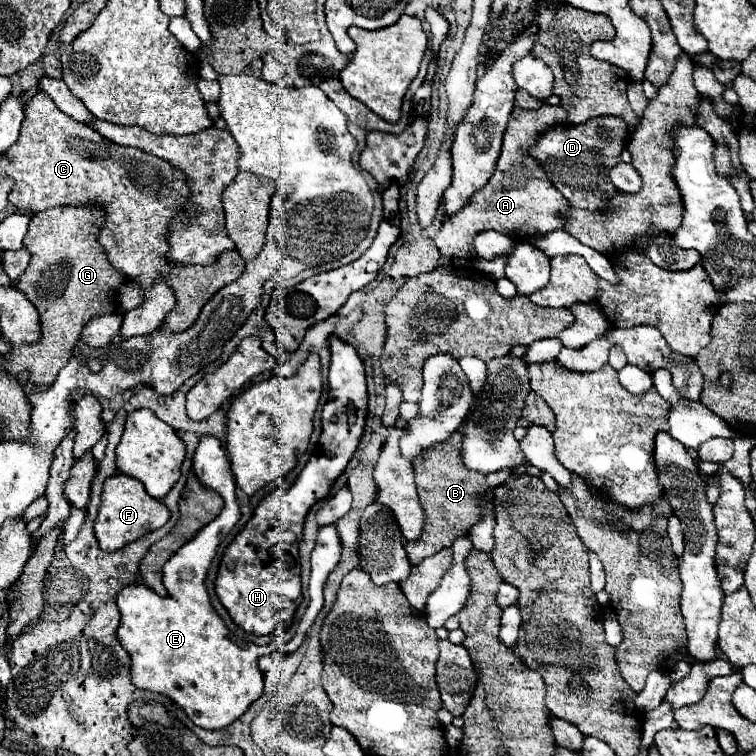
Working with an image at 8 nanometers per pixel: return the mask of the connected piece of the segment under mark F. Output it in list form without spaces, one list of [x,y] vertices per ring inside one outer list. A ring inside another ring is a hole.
[[[114,475],[104,483],[102,491],[102,505],[98,511],[98,519],[94,525],[96,539],[100,543],[100,549],[104,551],[118,551],[126,547],[128,543],[144,537],[150,531],[160,529],[170,519],[170,511],[166,505],[154,497],[150,497],[144,489],[144,485],[138,479],[132,479],[128,475]]]

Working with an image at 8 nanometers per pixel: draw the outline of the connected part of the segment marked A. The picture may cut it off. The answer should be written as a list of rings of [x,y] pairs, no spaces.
[[[544,103],[536,111],[524,111],[518,107],[512,111],[494,175],[478,193],[468,199],[468,203],[458,213],[446,215],[442,219],[442,227],[436,233],[434,243],[444,257],[472,261],[476,257],[472,241],[480,231],[486,229],[510,235],[516,243],[526,241],[530,233],[550,233],[562,229],[560,213],[568,207],[568,201],[564,201],[564,197],[560,197],[560,191],[552,187],[552,183],[544,175],[544,169],[540,169],[540,163],[528,155],[532,141],[536,141],[542,131],[558,123],[564,123],[564,111],[548,103]]]

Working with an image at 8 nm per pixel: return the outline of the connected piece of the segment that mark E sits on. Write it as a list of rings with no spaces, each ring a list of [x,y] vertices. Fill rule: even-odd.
[[[202,437],[194,453],[194,473],[198,481],[216,489],[224,499],[220,515],[208,523],[192,541],[182,545],[164,565],[164,587],[168,597],[158,597],[142,583],[124,587],[118,595],[118,609],[122,613],[118,639],[132,657],[132,683],[138,689],[168,695],[184,709],[188,719],[202,729],[222,729],[242,717],[248,707],[262,695],[264,681],[258,669],[258,659],[270,653],[268,645],[248,645],[240,649],[226,633],[226,625],[212,609],[204,579],[216,555],[220,541],[232,531],[240,519],[236,501],[236,483],[230,475],[226,453],[216,437]],[[184,569],[192,571],[192,579],[180,579]]]

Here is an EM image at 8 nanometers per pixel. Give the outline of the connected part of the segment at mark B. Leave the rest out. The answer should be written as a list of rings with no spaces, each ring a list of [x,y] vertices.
[[[456,431],[448,441],[432,445],[432,449],[426,449],[426,459],[414,463],[414,473],[416,473],[416,489],[420,503],[426,511],[426,525],[424,533],[420,535],[418,541],[408,541],[406,543],[406,553],[410,557],[410,563],[416,565],[424,557],[436,555],[438,551],[452,547],[452,541],[468,535],[472,525],[476,525],[482,519],[482,495],[488,489],[494,489],[502,485],[512,471],[502,469],[492,475],[480,475],[464,469],[462,457],[460,457],[460,439],[462,435]]]

